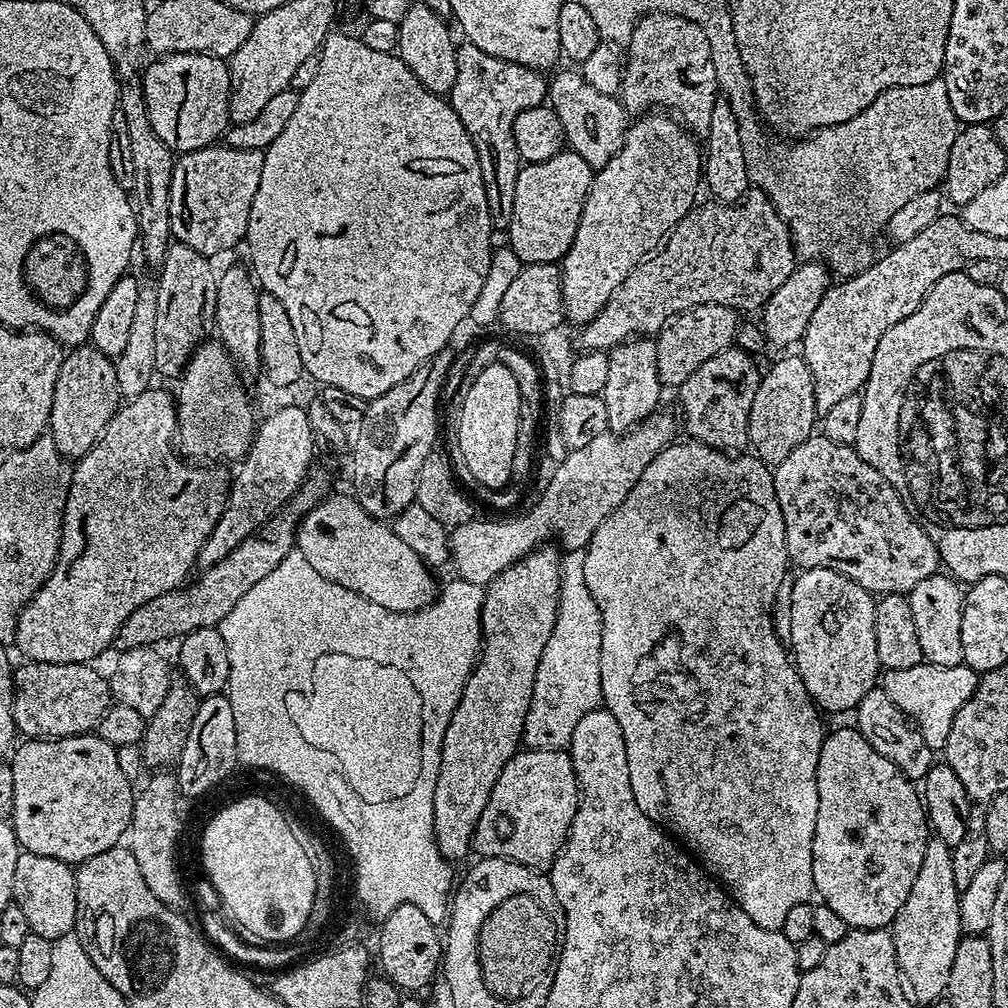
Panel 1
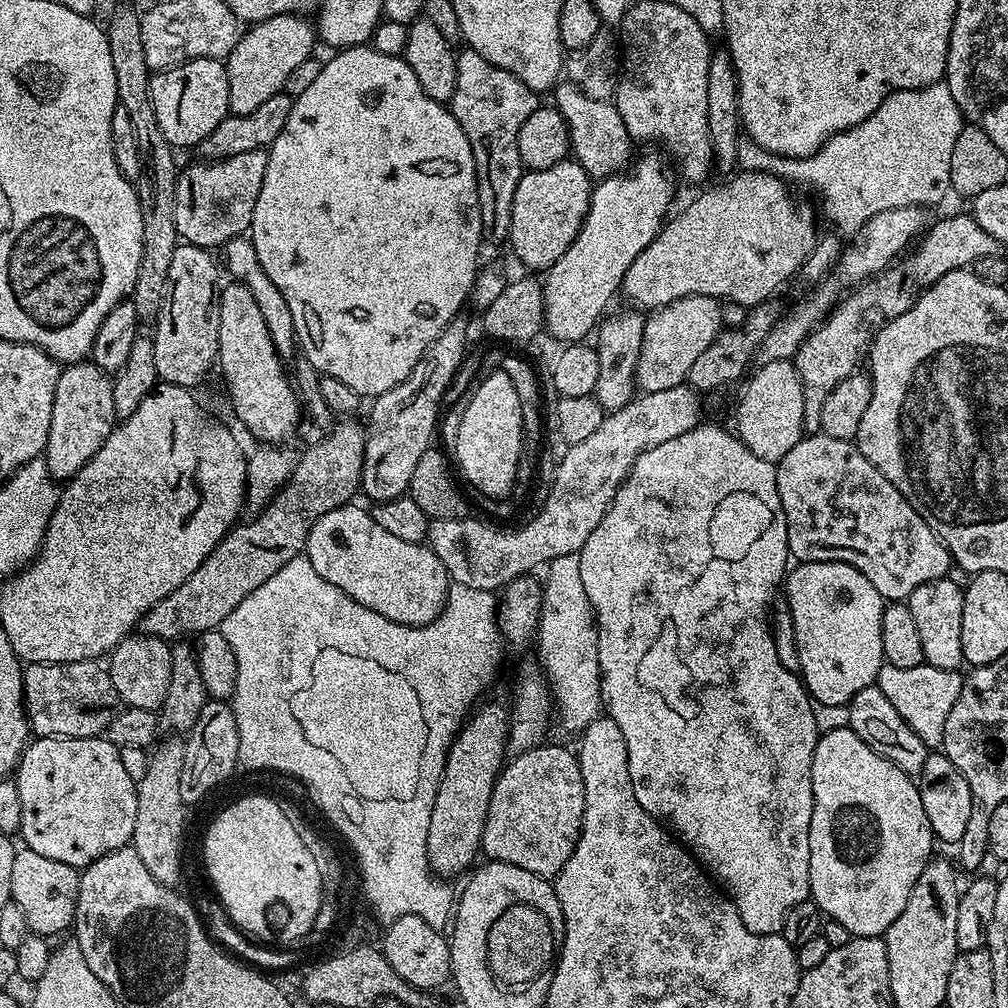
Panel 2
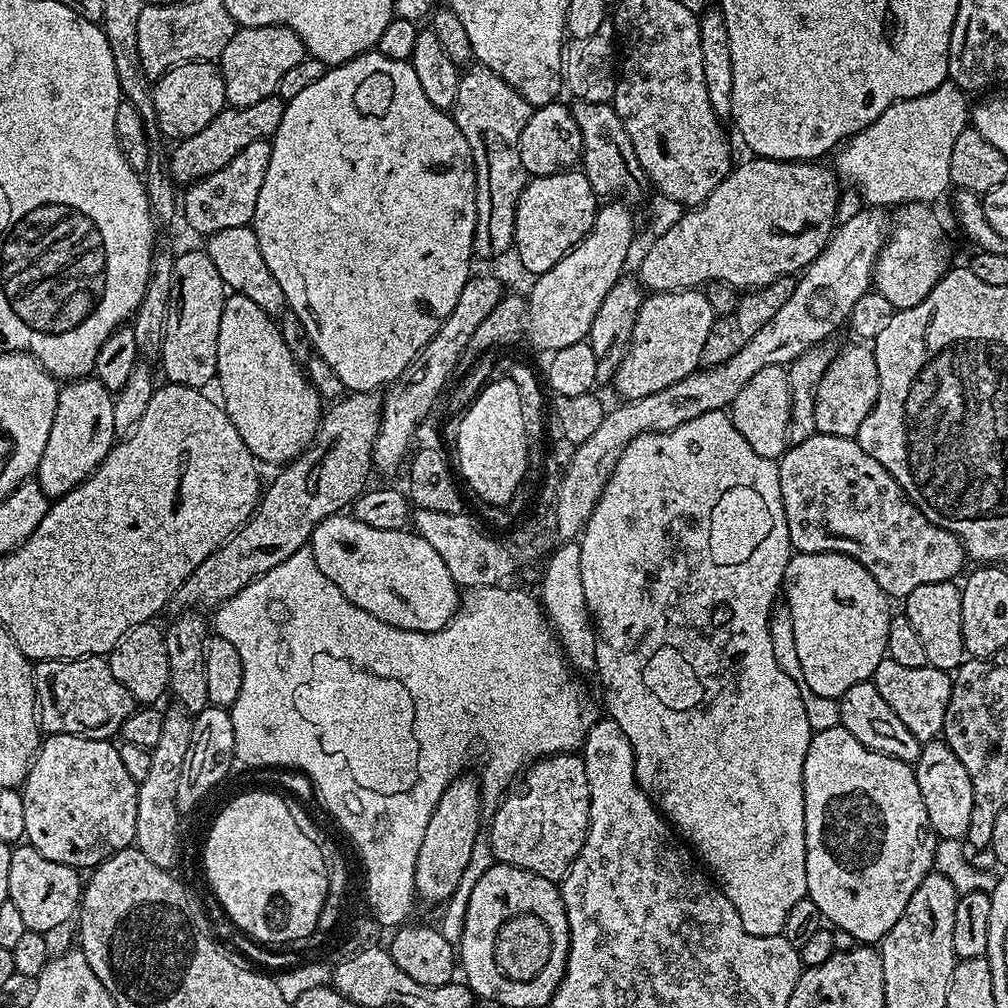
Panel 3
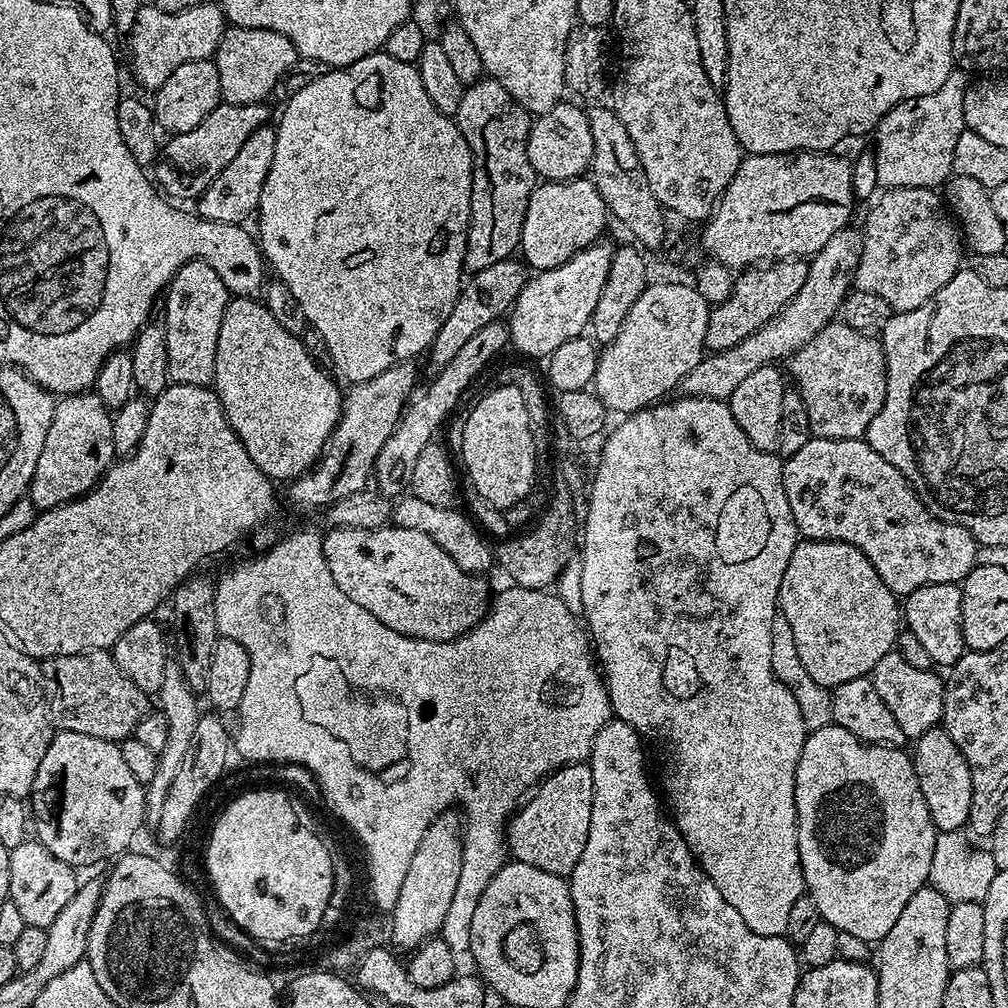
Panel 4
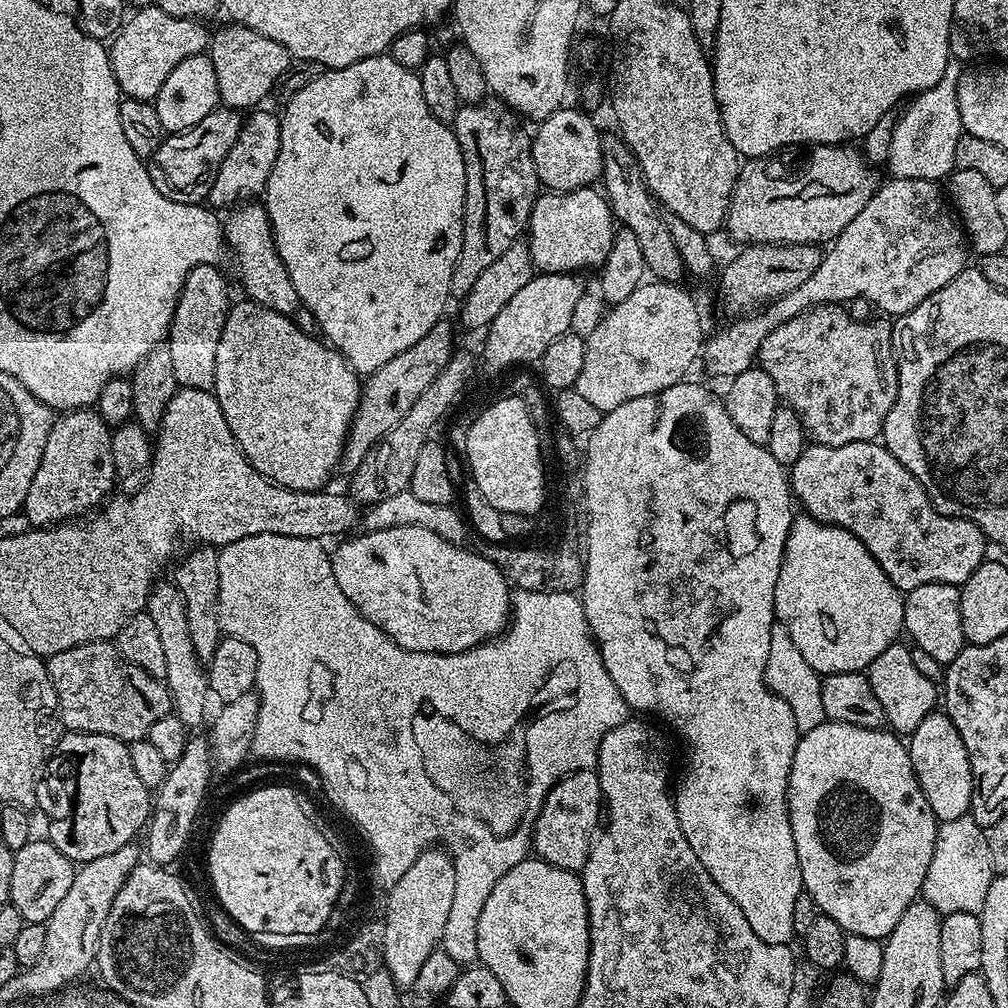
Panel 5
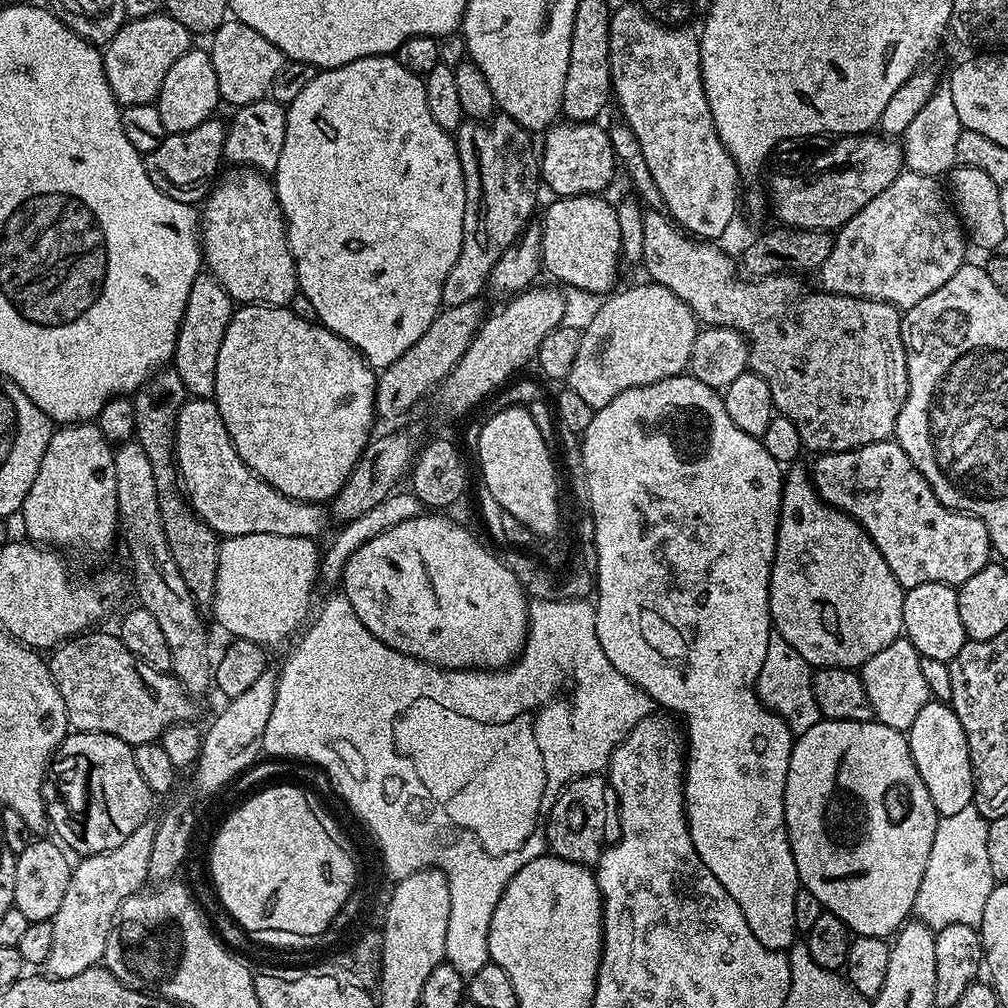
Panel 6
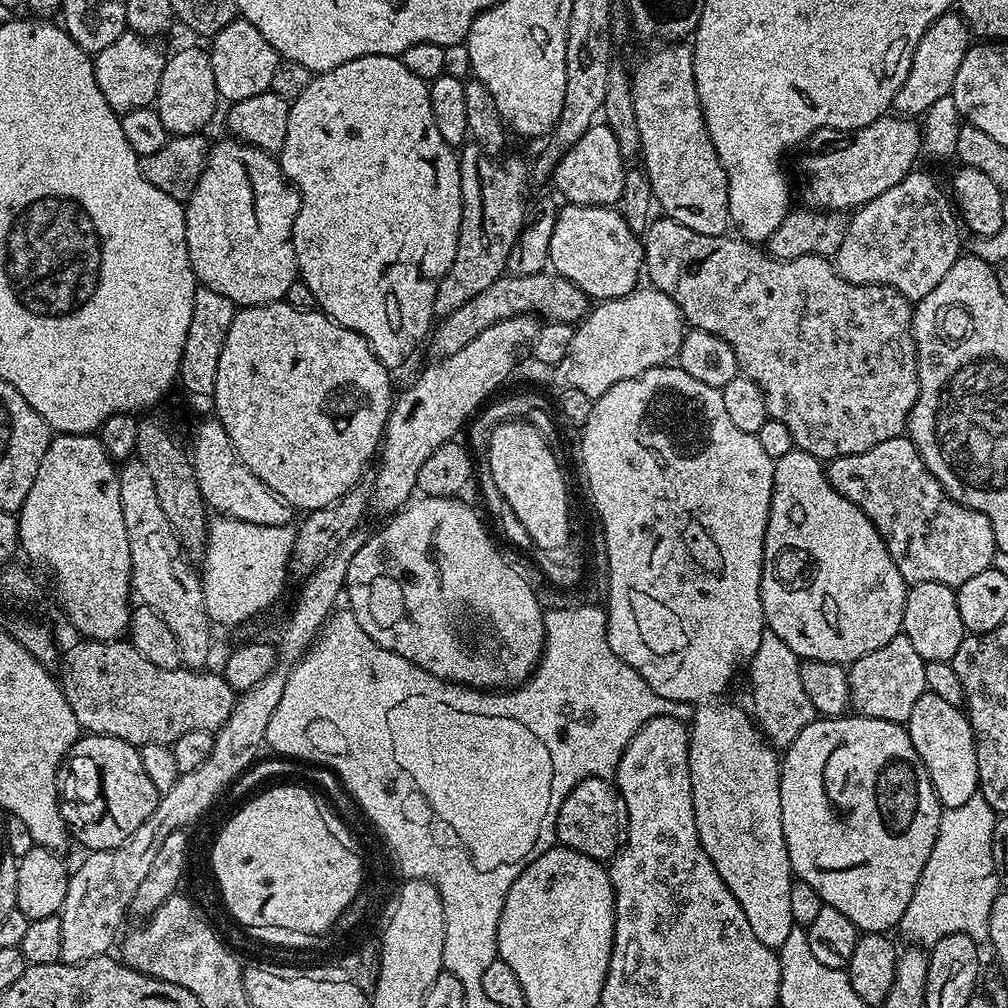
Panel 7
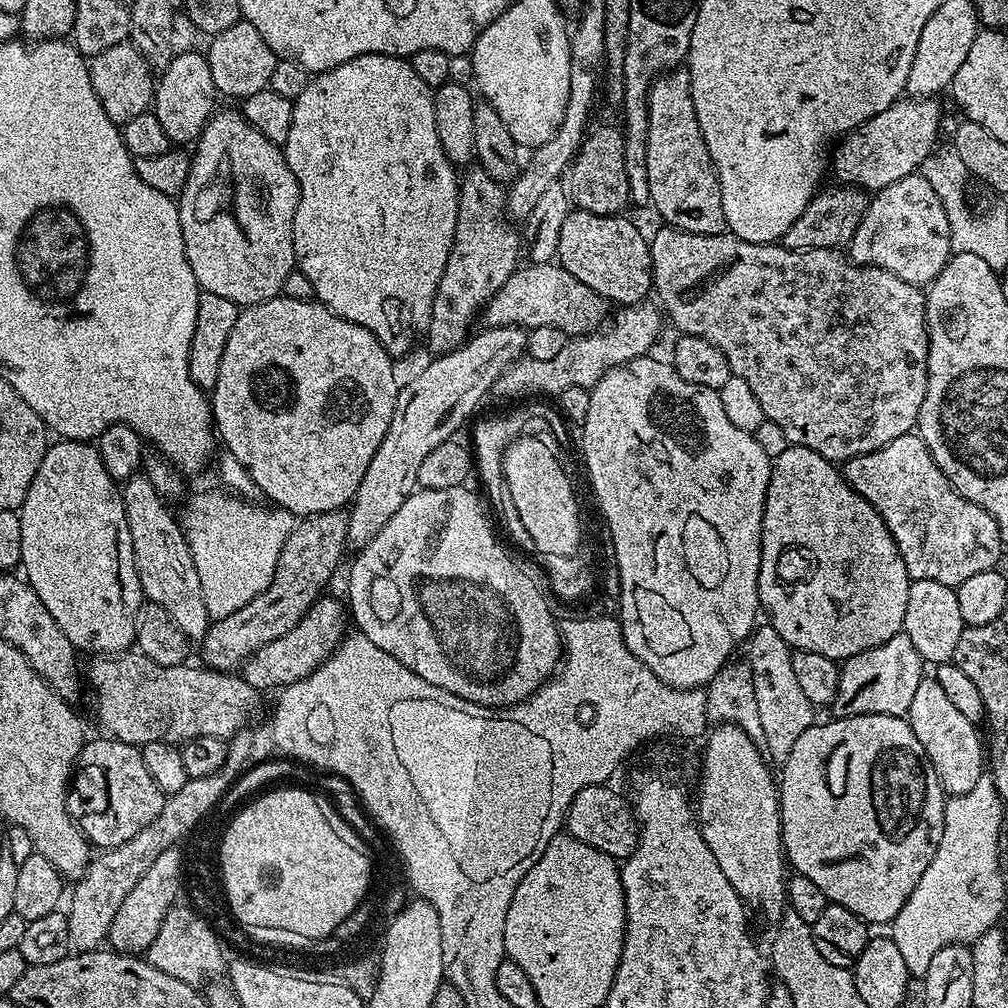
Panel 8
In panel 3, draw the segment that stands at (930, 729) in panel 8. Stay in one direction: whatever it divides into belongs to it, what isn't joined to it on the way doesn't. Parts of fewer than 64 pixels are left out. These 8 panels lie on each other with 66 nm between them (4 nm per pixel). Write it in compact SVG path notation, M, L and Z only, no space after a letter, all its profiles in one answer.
M943 739L927 741L921 747L920 756L915 765L918 778L918 790L922 790L922 802L926 802L926 814L930 818L930 826L940 840L963 841L972 824L974 810L974 794L970 774L966 774L966 766L958 762L958 754L950 750Z

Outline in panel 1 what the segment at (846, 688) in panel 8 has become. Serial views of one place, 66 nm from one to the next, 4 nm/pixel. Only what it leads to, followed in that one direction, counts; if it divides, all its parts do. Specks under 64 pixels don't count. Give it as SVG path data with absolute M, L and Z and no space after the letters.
M925 662L910 666L910 670L885 671L882 687L886 694L890 694L890 702L894 702L894 706L898 706L898 710L902 710L915 724L922 738L926 738L926 746L943 750L946 738L950 738L950 726L954 726L958 710L962 710L962 706L966 706L974 694L977 679L977 672L964 663L958 666L934 666Z

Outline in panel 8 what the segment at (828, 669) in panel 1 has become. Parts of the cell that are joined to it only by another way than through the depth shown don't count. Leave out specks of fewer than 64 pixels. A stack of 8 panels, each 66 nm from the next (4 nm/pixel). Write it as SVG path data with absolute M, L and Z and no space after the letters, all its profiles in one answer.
M789 446L779 458L772 461L772 473L766 490L764 517L762 518L762 542L760 543L760 573L758 574L758 594L760 607L767 623L782 636L792 650L826 654L826 658L837 662L848 660L854 654L862 654L862 650L870 650L874 646L882 646L890 638L894 638L904 627L906 618L906 602L908 601L908 571L906 562L902 562L902 554L878 510L866 502L848 485L843 478L841 469L833 461L822 458L809 448Z

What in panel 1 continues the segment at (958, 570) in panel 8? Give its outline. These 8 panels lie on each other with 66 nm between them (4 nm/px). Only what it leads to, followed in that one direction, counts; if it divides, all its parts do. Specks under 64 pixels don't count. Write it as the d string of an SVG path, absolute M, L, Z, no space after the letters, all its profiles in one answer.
M813 434L798 450L775 465L772 481L778 506L782 510L788 559L797 569L829 568L858 582L866 591L880 596L891 592L907 594L922 578L937 575L940 555L926 530L908 511L900 495L856 452L851 444L839 444L829 436Z

